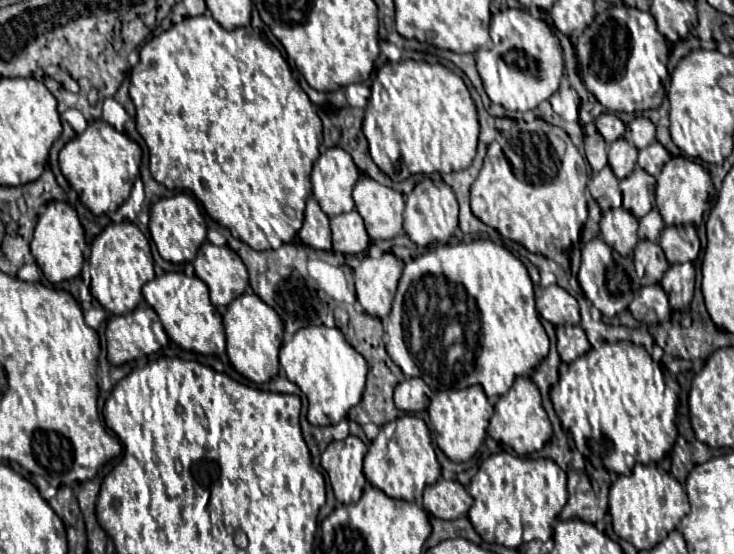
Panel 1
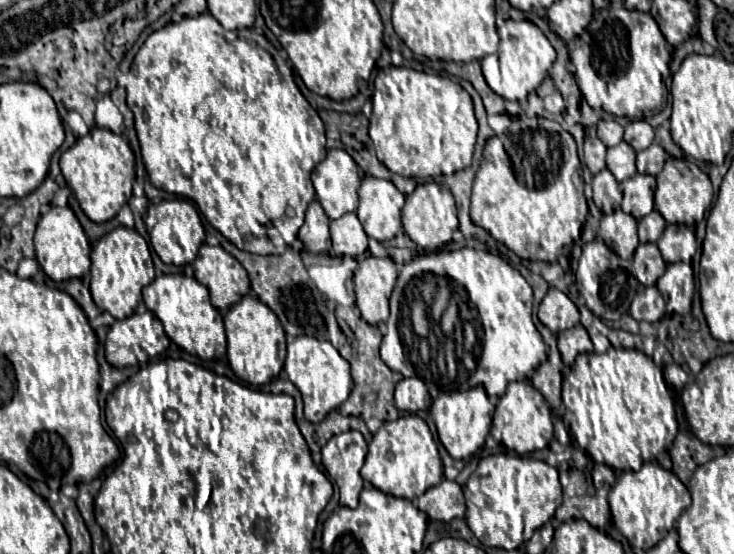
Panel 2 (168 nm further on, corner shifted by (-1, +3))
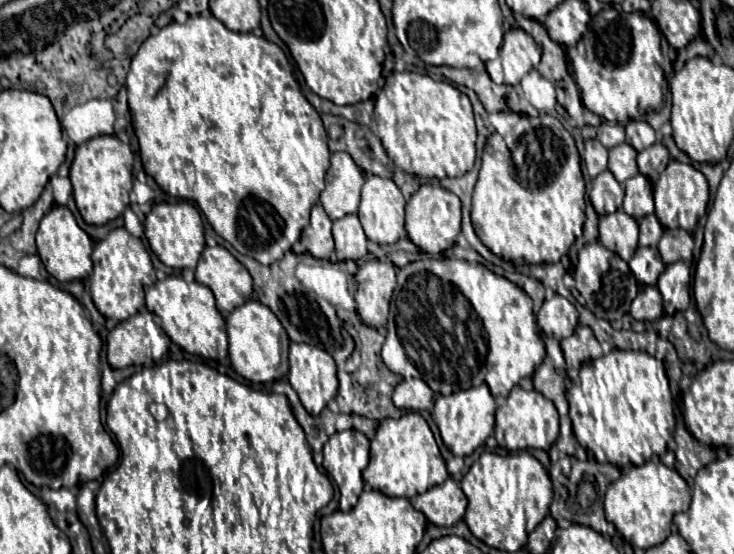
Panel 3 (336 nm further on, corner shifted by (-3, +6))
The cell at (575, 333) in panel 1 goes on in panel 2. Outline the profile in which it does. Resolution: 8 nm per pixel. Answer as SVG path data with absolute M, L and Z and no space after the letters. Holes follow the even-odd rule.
M576 324L568 330L562 330L558 332L558 350L562 354L562 360L564 364L572 364L574 358L582 352L592 352L592 342L588 338L588 332L584 330L582 324Z

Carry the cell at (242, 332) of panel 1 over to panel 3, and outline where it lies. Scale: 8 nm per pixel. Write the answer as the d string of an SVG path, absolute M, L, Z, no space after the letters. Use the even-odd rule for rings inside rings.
M246 301L226 317L228 354L238 375L252 383L270 383L286 377L289 370L288 350L290 339L276 319L276 315L260 301Z

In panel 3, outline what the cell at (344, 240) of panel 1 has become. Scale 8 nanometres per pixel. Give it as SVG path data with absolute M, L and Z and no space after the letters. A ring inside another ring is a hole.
M346 215L342 219L336 219L334 227L332 227L332 235L336 241L338 261L346 261L346 259L358 261L360 257L364 257L368 253L366 251L368 239L358 221L358 215Z

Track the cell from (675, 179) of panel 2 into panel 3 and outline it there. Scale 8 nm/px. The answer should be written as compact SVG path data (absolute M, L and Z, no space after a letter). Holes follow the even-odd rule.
M670 161L668 167L660 173L658 181L654 183L654 201L656 201L656 217L660 219L664 229L686 229L692 231L698 219L706 213L710 199L708 181L706 177L696 171L692 165L684 165L680 161Z

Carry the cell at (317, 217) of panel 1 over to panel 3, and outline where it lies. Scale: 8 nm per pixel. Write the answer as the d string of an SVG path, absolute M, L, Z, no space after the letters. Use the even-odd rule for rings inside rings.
M322 205L312 207L310 225L302 231L300 243L306 251L318 259L330 259L334 253L334 239L332 239L332 221L328 219Z

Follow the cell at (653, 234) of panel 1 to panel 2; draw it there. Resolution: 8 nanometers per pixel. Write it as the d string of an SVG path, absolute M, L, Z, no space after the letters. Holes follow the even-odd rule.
M652 210L646 218L638 220L640 242L658 242L664 228L666 228L666 220L662 218L662 214L658 214L658 210Z

